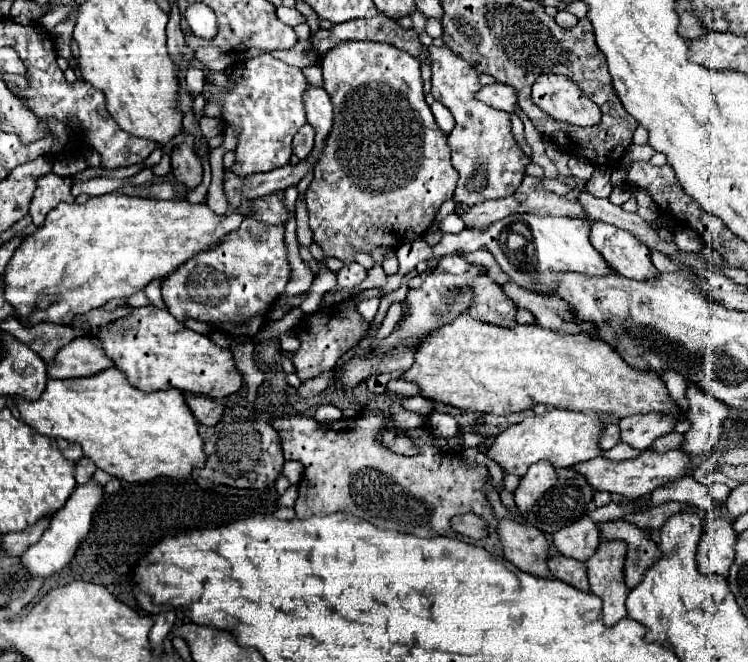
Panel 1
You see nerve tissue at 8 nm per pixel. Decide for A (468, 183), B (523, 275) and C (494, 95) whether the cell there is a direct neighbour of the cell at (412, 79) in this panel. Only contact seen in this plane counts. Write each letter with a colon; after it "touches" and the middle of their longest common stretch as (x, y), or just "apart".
A: touches (452, 165)
B: touches (409, 241)
C: apart

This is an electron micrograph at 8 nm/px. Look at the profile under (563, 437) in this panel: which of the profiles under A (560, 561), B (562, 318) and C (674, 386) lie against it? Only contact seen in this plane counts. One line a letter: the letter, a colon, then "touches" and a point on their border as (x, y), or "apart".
A: apart
B: apart
C: apart

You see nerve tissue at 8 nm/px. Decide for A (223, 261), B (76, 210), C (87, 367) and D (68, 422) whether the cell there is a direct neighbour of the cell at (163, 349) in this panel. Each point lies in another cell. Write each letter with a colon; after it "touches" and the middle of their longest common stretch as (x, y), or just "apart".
A: touches (174, 316)
B: touches (87, 312)
C: touches (101, 348)
D: touches (144, 390)

